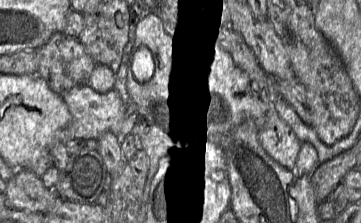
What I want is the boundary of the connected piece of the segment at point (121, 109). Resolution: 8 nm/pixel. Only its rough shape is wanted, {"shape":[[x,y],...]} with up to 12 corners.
{"shape":[[86,83],[62,96],[70,122],[60,137],[119,135],[126,104],[115,88]]}

